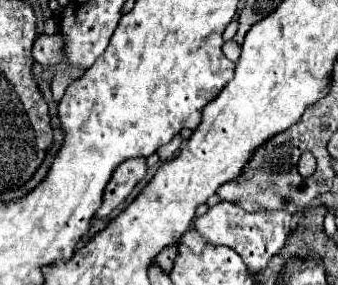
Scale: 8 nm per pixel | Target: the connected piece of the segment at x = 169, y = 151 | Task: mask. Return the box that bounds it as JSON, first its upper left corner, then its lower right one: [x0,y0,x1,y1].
[156,136,182,162]

